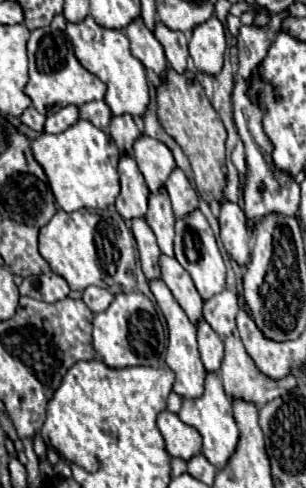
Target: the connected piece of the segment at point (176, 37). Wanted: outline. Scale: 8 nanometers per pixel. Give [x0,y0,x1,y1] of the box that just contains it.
[154,19,188,73]

